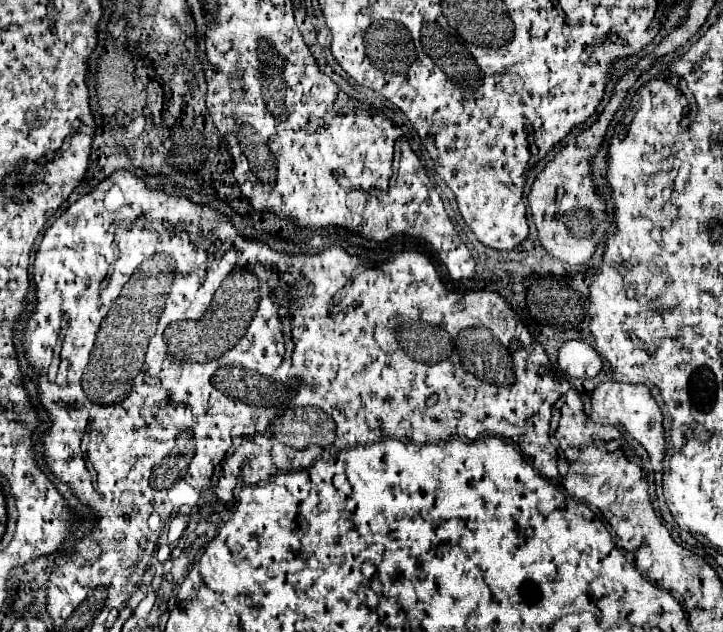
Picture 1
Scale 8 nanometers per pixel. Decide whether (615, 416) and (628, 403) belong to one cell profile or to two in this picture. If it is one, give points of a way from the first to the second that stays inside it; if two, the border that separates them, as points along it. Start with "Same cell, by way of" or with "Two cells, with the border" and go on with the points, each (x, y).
Same cell, by way of (624, 413)

